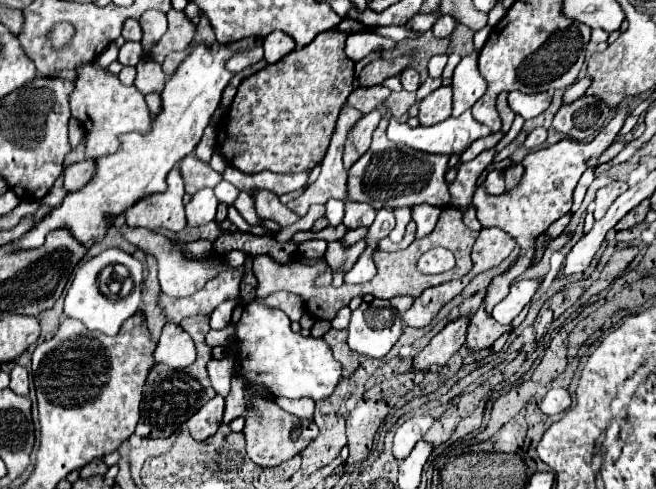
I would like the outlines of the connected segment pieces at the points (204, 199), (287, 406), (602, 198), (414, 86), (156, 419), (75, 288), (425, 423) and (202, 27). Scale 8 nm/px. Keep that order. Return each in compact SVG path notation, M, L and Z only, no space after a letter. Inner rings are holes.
M201 189L193 199L187 203L187 227L199 227L215 219L217 211L217 199L213 195L213 189Z
M283 397L281 401L275 401L281 409L285 409L285 411L289 411L289 413L293 413L293 415L297 415L297 417L301 417L301 419L311 419L313 417L313 409L315 409L315 403L313 401L309 401L309 397L307 399L287 399L287 397Z
M613 181L607 187L599 189L597 197L595 197L595 219L601 219L623 191L627 191L627 183L623 183L623 181Z
M407 67L407 69L401 71L399 81L401 81L401 85L403 85L405 91L417 91L419 89L419 73L415 69L411 69L411 67Z
M187 317L181 321L181 327L187 333L197 333L201 341L197 339L197 359L193 365L185 369L173 369L167 365L155 365L147 377L147 383L143 387L143 401L141 401L141 419L137 423L135 435L139 437L169 437L173 435L205 401L215 397L215 391L211 387L209 375L207 375L207 363L211 361L211 347L205 343L205 335L209 333L209 317Z
M105 249L103 253L99 253L97 257L93 257L91 261L87 261L85 265L79 267L79 271L65 295L65 315L85 323L85 327L91 331L101 331L105 335L117 335L121 325L125 323L125 319L129 319L141 305L141 285L143 285L143 263L121 249ZM113 261L125 265L133 273L134 288L129 297L112 300L99 291L97 276L107 265L113 265Z
M417 413L411 419L407 419L397 429L397 433L395 433L395 439L393 439L393 457L397 461L403 461L411 453L415 443L423 439L423 435L427 433L427 429L433 423L435 423L435 419L429 417L429 415L423 415L423 413Z
M201 13L201 19L199 19L199 25L197 25L197 31L195 31L195 37L197 41L205 41L205 43L215 43L215 33L213 33L213 27L209 25L209 19L203 17Z

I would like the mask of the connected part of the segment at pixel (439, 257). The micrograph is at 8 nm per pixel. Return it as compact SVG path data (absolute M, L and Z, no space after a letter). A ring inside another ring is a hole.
M435 247L435 249L429 249L427 253L421 255L417 269L421 273L443 273L443 271L453 269L453 265L455 265L453 253L443 247Z

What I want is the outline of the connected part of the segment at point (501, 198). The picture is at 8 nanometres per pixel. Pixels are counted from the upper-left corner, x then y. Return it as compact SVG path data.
M627 97L615 111L617 115L613 117L613 121L593 139L589 141L587 145L581 145L581 141L573 141L573 139L563 139L551 147L545 147L545 149L539 149L539 151L531 151L529 155L525 155L523 159L523 167L525 167L525 173L521 177L521 183L517 187L513 187L511 191L505 191L503 195L497 195L497 197L491 197L491 195L485 195L485 189L479 187L473 195L473 205L477 207L477 219L483 227L499 227L503 229L505 233L509 233L521 247L521 253L519 253L519 259L515 261L515 265L495 277L487 289L487 297L485 297L485 311L487 315L491 315L493 307L509 293L509 285L513 283L515 277L519 277L525 269L531 267L533 263L533 257L535 257L535 247L537 247L537 237L543 235L549 225L553 221L557 221L559 217L563 217L565 213L569 213L571 209L571 203L573 203L573 189L577 185L577 181L581 179L581 175L587 171L587 161L591 157L599 157L615 139L615 135L619 133L619 129L623 127L625 123L625 117L627 117L627 109L629 109L629 103L633 101L633 97Z

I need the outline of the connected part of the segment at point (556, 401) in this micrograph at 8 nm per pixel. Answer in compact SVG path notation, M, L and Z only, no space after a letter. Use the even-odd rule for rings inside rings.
M549 389L541 401L541 411L545 415L557 415L571 407L571 395L567 389Z

